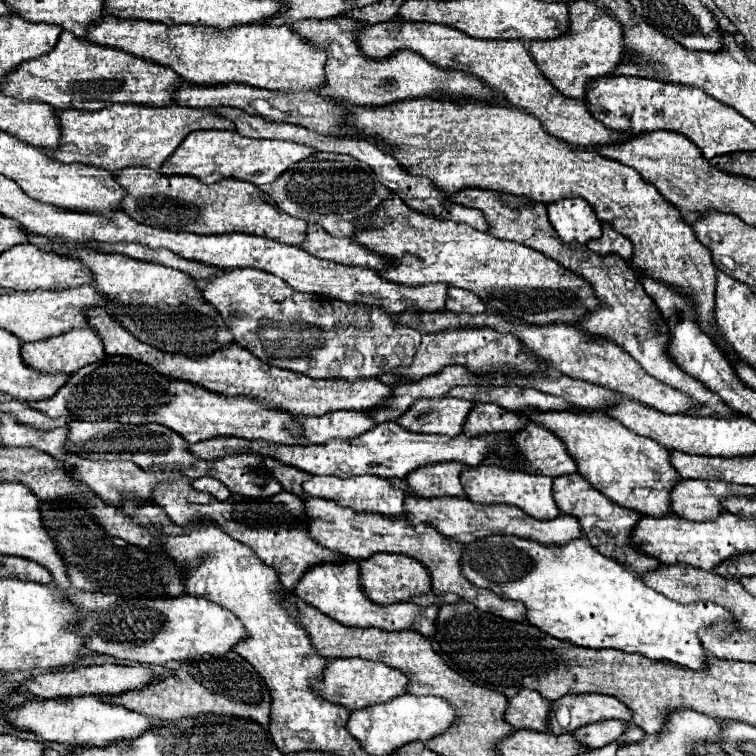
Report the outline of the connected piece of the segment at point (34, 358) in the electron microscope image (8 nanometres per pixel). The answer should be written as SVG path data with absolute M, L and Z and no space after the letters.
M90 328L68 330L68 332L64 332L60 336L54 336L54 338L22 344L20 354L22 354L24 364L28 364L30 368L34 368L38 372L44 372L44 374L74 374L82 366L92 364L92 362L100 362L100 360L106 358L106 352L102 348L100 338Z

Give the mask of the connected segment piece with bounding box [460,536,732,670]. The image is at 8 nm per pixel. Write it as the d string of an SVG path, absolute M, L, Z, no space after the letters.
M488 536L464 544L460 562L464 578L474 586L488 588L500 598L522 602L526 606L526 620L532 626L558 640L566 640L592 650L616 648L622 652L636 652L652 660L666 660L678 666L700 670L706 666L706 650L698 638L698 630L722 620L732 620L732 614L718 604L678 604L668 600L664 594L646 588L638 574L630 572L616 560L602 556L584 538L576 538L562 546L550 546L518 536Z

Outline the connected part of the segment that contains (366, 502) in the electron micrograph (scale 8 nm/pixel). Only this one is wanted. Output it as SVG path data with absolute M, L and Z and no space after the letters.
M312 476L302 484L304 492L310 496L332 500L344 508L352 508L354 512L370 512L382 514L388 518L396 518L404 514L404 492L394 488L390 480L378 476L352 476L352 478L338 478L338 476Z

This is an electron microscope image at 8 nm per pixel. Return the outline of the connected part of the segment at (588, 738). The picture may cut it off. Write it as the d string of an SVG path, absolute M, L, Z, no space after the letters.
M602 720L596 724L586 724L584 728L578 728L574 734L584 748L600 748L610 742L614 742L622 732L626 724L620 720Z

